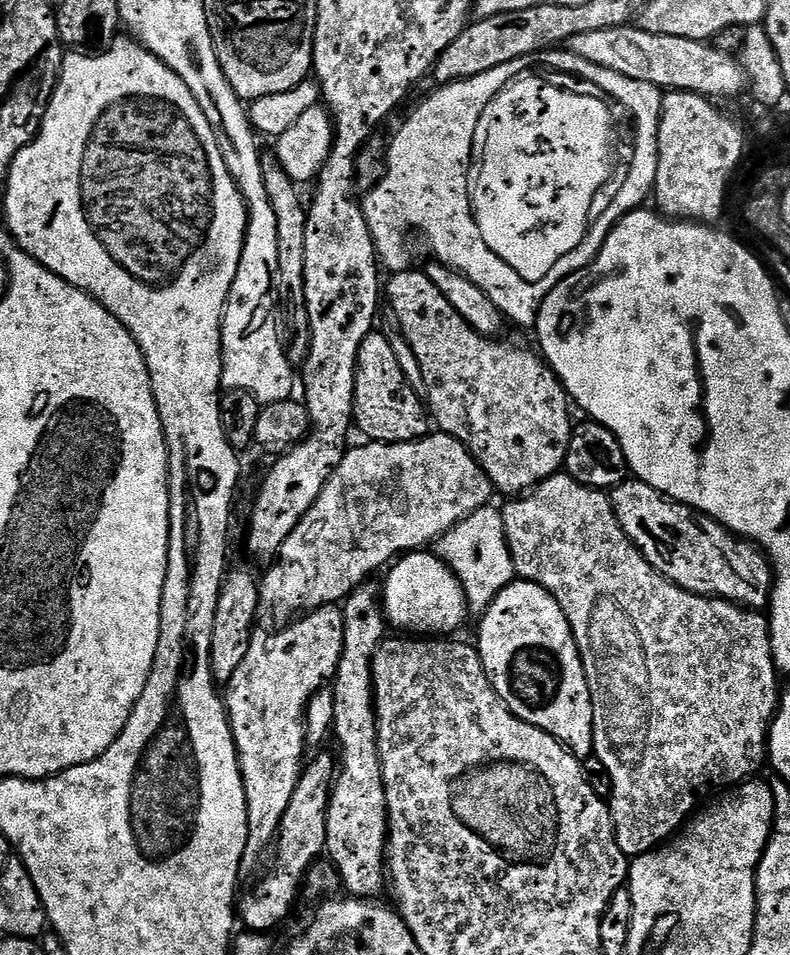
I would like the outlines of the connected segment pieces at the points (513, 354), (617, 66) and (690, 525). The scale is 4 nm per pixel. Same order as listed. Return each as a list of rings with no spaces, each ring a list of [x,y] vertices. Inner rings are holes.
[[[396,270],[391,273],[392,276],[386,280],[386,304],[392,307],[392,312],[396,315],[395,327],[406,338],[406,342],[410,346],[410,350],[414,350],[414,358],[418,358],[418,366],[422,366],[422,378],[426,378],[426,390],[423,395],[426,397],[427,407],[430,409],[431,419],[434,421],[441,433],[445,436],[453,436],[458,443],[464,444],[466,450],[479,462],[480,469],[490,478],[493,489],[497,493],[505,492],[505,497],[516,498],[521,494],[527,493],[536,487],[543,480],[549,480],[550,477],[557,475],[564,467],[564,459],[568,453],[570,446],[570,438],[572,437],[572,429],[574,427],[574,419],[572,420],[572,412],[568,409],[570,405],[570,397],[564,383],[556,376],[548,366],[547,360],[543,355],[531,352],[528,348],[519,348],[516,344],[499,344],[501,341],[496,338],[489,338],[478,334],[468,325],[466,318],[462,318],[462,314],[458,314],[458,310],[454,310],[454,306],[450,306],[450,302],[446,302],[446,298],[442,298],[442,290],[438,290],[438,286],[434,286],[434,282],[430,282],[427,271],[412,272],[413,270]]]
[[[625,26],[610,30],[593,30],[591,34],[574,34],[566,45],[567,51],[594,62],[594,66],[606,66],[606,70],[626,74],[626,78],[638,78],[650,82],[661,90],[696,92],[699,96],[736,96],[745,91],[744,66],[734,56],[727,56],[711,43],[690,38],[670,38],[666,34],[650,34],[639,26]]]
[[[625,482],[611,489],[610,499],[632,544],[670,582],[696,596],[728,600],[745,610],[767,609],[772,599],[774,569],[755,544],[741,542],[718,521],[663,496],[649,484]]]

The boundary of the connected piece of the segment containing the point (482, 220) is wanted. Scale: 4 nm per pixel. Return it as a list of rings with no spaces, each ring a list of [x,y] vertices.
[[[525,74],[513,80],[493,98],[490,106],[486,106],[478,122],[478,130],[474,134],[472,167],[468,170],[468,196],[472,199],[472,210],[481,230],[482,242],[490,246],[490,250],[494,250],[494,254],[498,254],[498,258],[506,262],[510,270],[514,270],[514,274],[520,274],[527,282],[538,282],[546,278],[546,274],[550,274],[550,270],[558,266],[558,261],[566,258],[566,254],[570,254],[570,250],[574,250],[574,246],[582,242],[594,212],[592,203],[612,172],[612,112],[603,104],[605,101],[596,94],[583,96],[580,92],[567,92],[564,88],[555,88],[538,77],[536,74]]]

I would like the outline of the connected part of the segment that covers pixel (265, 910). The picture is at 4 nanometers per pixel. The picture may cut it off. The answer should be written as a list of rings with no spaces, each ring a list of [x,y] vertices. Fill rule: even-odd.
[[[335,755],[316,756],[307,761],[306,767],[301,771],[300,781],[294,790],[294,798],[290,798],[290,806],[286,806],[286,814],[282,814],[280,832],[276,835],[274,845],[274,857],[276,865],[261,878],[256,884],[253,892],[248,892],[239,897],[238,900],[238,920],[249,932],[259,932],[261,934],[271,933],[271,928],[276,928],[292,912],[292,907],[296,904],[296,895],[302,892],[302,885],[305,883],[308,872],[312,865],[317,863],[325,855],[326,849],[326,814],[328,813],[328,803],[332,797],[332,785],[336,779],[338,771],[338,760]]]

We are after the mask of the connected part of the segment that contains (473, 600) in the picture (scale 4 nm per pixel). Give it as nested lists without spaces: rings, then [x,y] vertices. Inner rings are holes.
[[[481,508],[477,515],[468,516],[462,523],[455,524],[438,541],[438,555],[460,579],[464,596],[468,600],[468,611],[472,614],[483,614],[498,593],[517,579],[516,567],[504,533],[504,518],[497,509],[495,512],[494,508]]]

